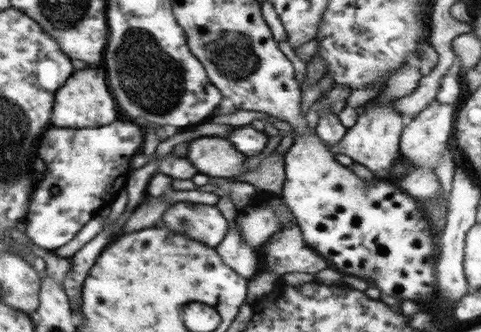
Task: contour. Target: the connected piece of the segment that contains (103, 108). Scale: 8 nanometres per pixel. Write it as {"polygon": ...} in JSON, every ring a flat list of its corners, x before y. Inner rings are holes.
{"polygon":[[87,67,75,70,72,77,57,92,53,108,53,122,62,129,84,129,84,127,102,127,118,120,116,101,106,85,104,69]]}

